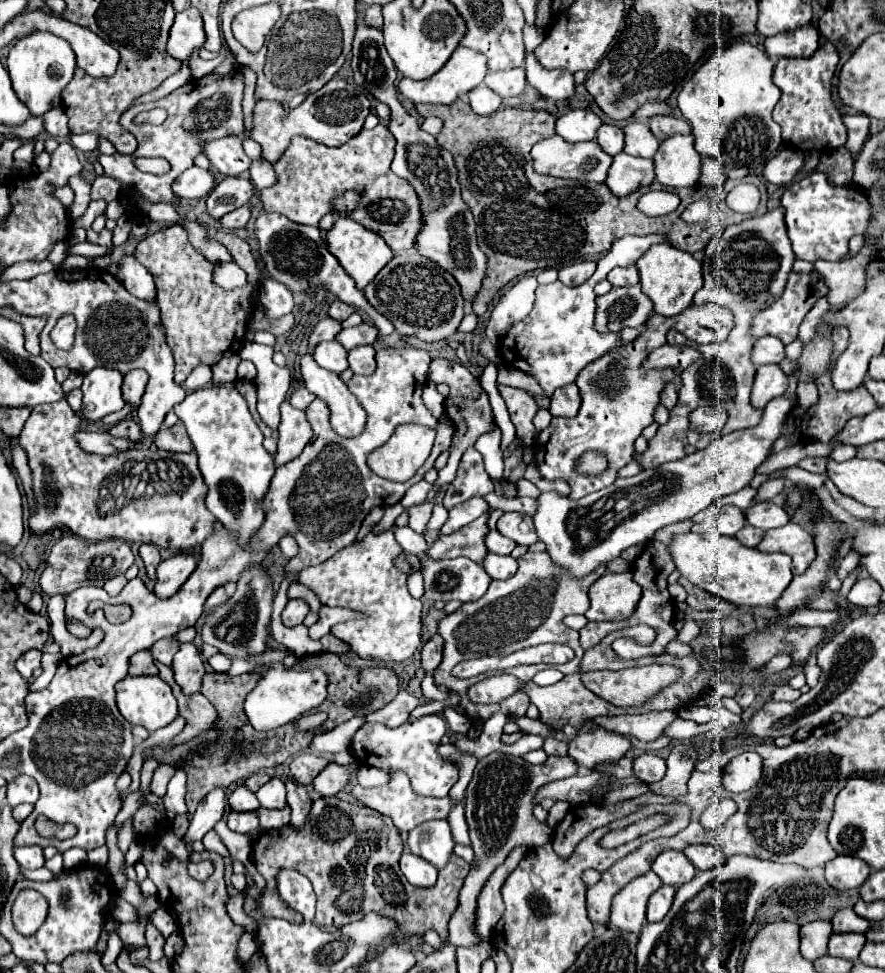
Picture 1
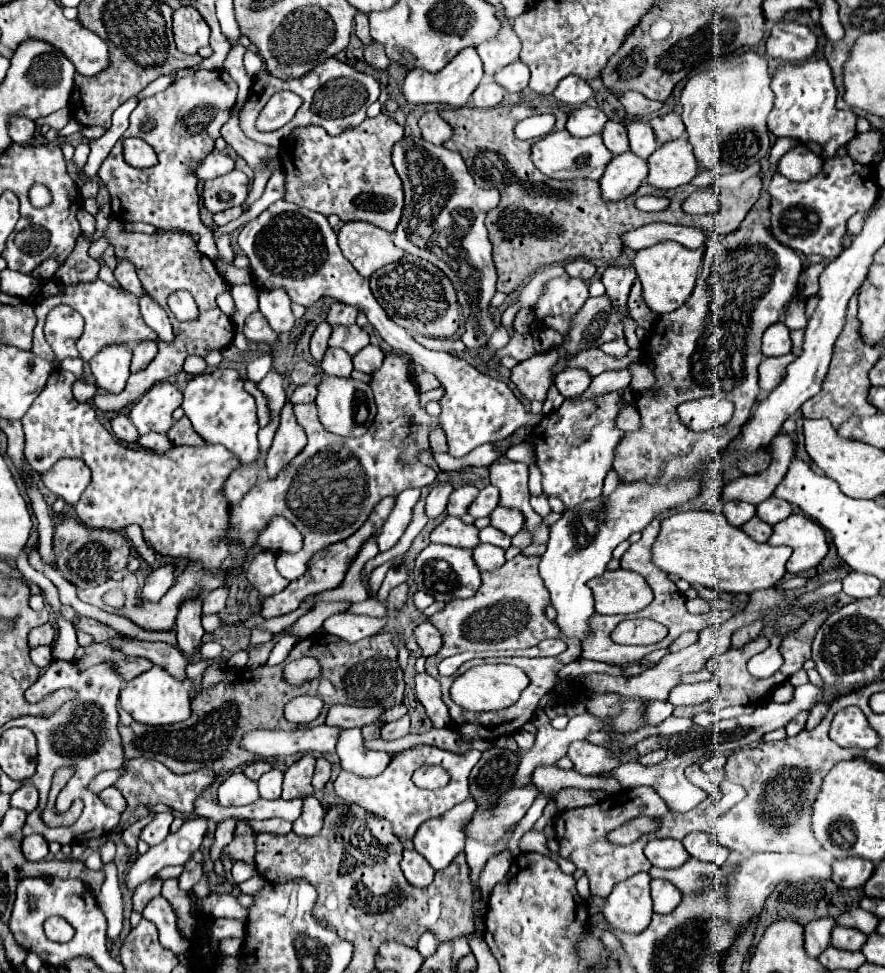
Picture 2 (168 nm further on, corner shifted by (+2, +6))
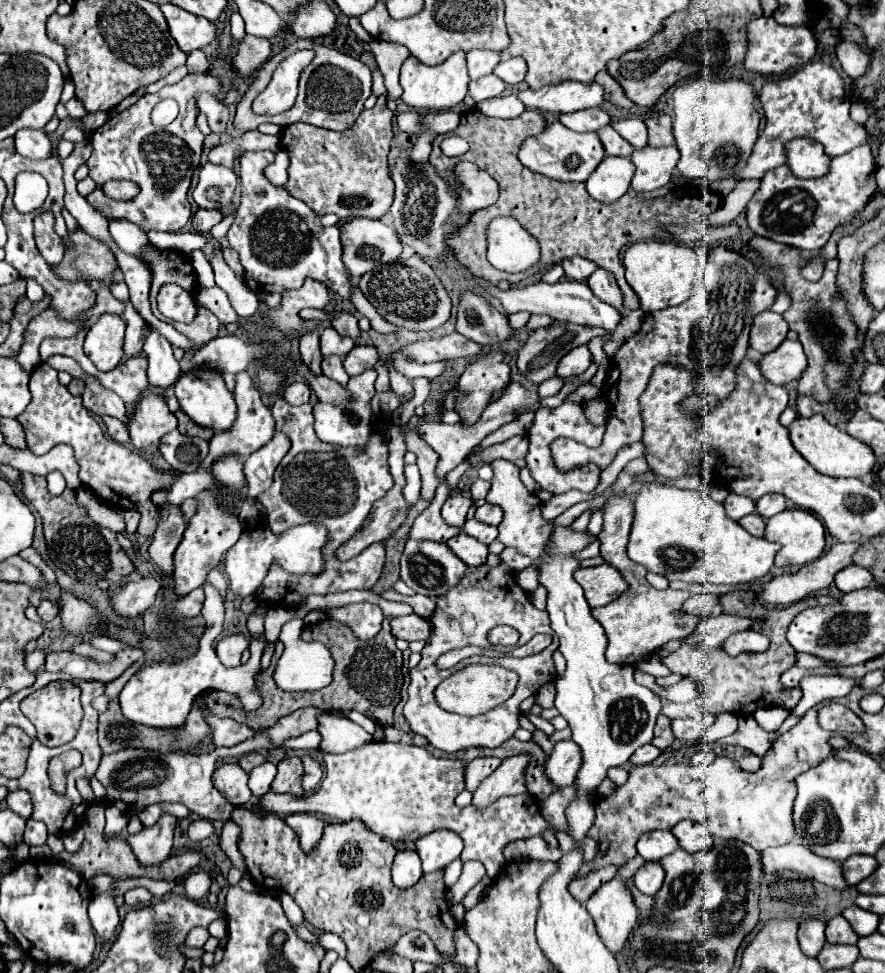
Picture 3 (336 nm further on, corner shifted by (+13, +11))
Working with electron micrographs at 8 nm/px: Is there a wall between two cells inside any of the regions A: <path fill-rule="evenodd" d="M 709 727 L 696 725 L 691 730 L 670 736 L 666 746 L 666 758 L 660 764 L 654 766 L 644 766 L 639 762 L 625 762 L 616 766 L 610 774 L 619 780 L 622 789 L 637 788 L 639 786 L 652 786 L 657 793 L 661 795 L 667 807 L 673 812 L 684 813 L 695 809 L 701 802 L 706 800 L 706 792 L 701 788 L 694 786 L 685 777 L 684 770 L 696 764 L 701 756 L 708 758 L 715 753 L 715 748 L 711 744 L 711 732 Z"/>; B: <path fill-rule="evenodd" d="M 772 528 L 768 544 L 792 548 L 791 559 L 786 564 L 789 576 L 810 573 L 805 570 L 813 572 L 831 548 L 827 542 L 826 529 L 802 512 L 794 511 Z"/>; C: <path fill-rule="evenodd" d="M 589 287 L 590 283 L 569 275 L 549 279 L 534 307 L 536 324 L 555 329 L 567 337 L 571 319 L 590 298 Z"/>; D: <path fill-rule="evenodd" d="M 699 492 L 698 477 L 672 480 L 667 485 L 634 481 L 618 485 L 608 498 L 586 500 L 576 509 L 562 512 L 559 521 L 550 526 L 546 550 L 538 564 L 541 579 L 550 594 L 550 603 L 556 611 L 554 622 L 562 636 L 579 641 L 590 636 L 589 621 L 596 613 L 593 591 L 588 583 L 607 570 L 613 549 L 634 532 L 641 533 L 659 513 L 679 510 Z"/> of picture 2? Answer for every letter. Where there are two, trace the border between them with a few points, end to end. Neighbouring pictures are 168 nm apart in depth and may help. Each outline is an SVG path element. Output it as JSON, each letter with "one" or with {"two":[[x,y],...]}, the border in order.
{"A":"one","B":"one","C":"one","D":"one"}

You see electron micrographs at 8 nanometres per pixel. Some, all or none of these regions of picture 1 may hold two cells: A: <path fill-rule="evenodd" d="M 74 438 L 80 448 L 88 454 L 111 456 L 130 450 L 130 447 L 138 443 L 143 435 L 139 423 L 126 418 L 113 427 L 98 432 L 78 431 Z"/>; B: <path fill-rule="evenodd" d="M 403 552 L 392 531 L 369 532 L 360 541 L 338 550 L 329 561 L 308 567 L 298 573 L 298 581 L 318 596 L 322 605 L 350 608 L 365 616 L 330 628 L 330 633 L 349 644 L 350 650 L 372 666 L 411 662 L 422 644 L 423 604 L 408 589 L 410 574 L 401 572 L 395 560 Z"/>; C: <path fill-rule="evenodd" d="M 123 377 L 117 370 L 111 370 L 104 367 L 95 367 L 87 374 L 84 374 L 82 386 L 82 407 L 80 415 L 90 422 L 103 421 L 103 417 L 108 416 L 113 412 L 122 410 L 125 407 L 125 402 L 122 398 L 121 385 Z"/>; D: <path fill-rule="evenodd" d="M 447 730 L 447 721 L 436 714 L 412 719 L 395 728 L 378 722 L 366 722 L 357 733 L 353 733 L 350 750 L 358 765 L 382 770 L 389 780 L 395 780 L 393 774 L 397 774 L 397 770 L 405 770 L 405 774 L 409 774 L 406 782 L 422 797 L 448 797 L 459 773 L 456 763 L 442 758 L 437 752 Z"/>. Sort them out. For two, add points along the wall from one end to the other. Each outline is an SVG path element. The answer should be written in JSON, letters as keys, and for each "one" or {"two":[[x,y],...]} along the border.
{"A":{"two":[[107,429],[114,437],[120,437],[133,443]]},"B":"one","C":"one","D":"one"}

